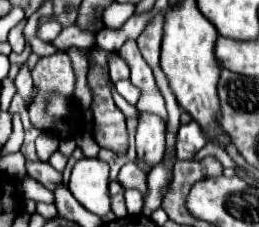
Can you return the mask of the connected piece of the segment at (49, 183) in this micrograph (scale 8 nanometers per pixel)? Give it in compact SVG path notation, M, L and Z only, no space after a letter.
M27 161L27 175L37 179L41 185L45 185L49 191L57 189L63 183L63 177L59 171L55 171L49 163L43 161Z

